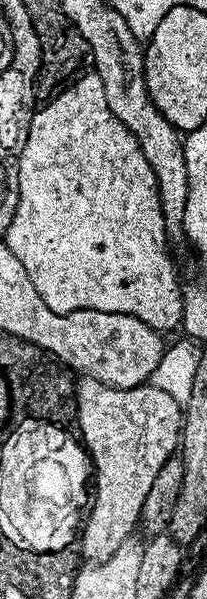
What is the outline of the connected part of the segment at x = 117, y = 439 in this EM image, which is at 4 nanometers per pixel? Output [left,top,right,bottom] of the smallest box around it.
[75,377,183,561]

